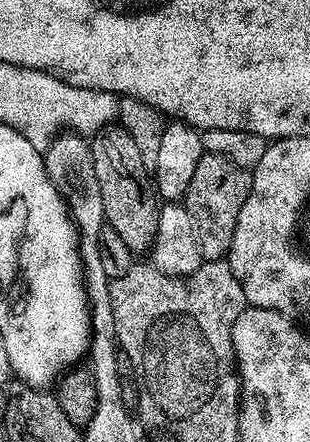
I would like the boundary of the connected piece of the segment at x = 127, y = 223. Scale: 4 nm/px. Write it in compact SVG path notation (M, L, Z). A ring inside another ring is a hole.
M108 124L101 127L90 139L90 144L97 168L97 184L101 184L101 200L103 201L103 216L106 225L111 226L113 232L117 232L117 236L121 236L125 248L129 248L132 255L146 255L155 245L161 202L157 197L152 179L149 177L149 171L141 160L141 152L137 152L137 144L133 144L129 132L125 132L125 128L118 124Z

